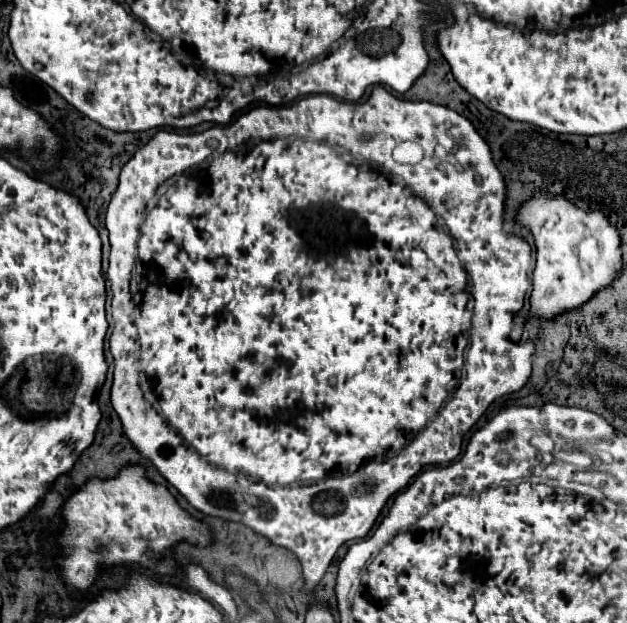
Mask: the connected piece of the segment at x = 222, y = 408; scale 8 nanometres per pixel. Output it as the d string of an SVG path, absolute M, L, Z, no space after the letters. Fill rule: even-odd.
M374 87L372 95L364 101L364 103L348 103L348 101L338 101L334 97L328 97L328 95L310 95L310 97L302 97L300 101L296 101L294 105L278 105L278 107L272 107L272 105L258 105L254 109L248 109L244 111L236 121L228 123L228 125L214 125L202 133L178 133L178 131L158 131L142 149L138 149L134 153L134 157L122 167L122 173L120 173L120 183L118 183L118 189L108 205L108 213L106 213L106 229L110 231L110 243L112 243L112 251L110 251L109 258L109 269L108 277L112 281L112 307L114 307L114 331L112 331L112 337L110 337L110 353L114 355L114 383L112 383L112 397L110 397L110 403L114 407L114 411L118 413L122 425L124 425L124 433L126 437L130 439L130 443L134 445L134 449L144 457L148 459L156 471L170 483L178 489L178 493L194 507L198 509L200 513L204 515L214 515L214 517L220 517L220 519L226 519L226 521L234 521L234 523L240 523L244 527L250 527L254 533L270 539L274 545L280 545L280 547L286 547L290 549L302 563L304 567L304 591L306 593L314 593L320 579L324 577L330 561L334 559L338 547L350 539L360 539L360 537L366 537L366 533L372 529L380 509L384 507L384 503L394 495L398 493L400 489L404 489L412 477L416 477L418 473L422 473L426 467L430 465L446 465L450 461L454 461L460 453L460 445L462 445L462 439L464 435L478 423L478 419L484 415L484 411L500 397L504 395L510 395L510 393L516 393L520 391L530 375L532 375L532 361L534 361L534 355L536 355L536 345L534 341L526 341L526 343L518 343L514 339L510 339L510 331L514 327L514 317L518 315L518 311L524 307L524 299L526 299L526 293L532 289L532 283L530 283L529 271L531 269L531 246L522 238L520 235L514 233L508 233L504 229L504 209L506 209L506 181L504 181L504 175L502 171L496 167L494 159L492 159L492 151L488 147L488 143L482 139L482 135L476 131L476 127L466 119L462 117L460 113L448 109L448 107L442 107L442 105L436 105L436 103L430 103L430 101L404 101L404 99L398 99L396 95L392 95L390 91L386 91L384 87ZM356 131L368 131L372 133L372 139L368 141L368 137L358 139ZM400 141L416 141L426 153L424 153L424 159L430 159L432 165L422 165L422 163L416 163L416 165L404 165L404 163L396 163L392 159L392 151L396 145L400 145ZM438 169L444 171L442 173L442 181L432 181L430 183L430 171ZM170 179L170 185L168 189L158 197L158 201L154 203L152 209L148 209L148 201L154 197L154 193L158 191L160 183ZM440 219L444 219L444 223L448 225L450 229L450 235L454 239L454 247L452 247L452 239L448 235L448 231L444 227L440 227ZM140 265L140 277L136 279L136 287L134 291L130 291L130 287L134 285L134 273ZM468 277L470 277L470 293L472 293L472 329L470 329L470 311L468 311L468 289L464 291L464 285L468 285ZM228 379L228 381L234 381L232 387L230 387L230 397L228 397L228 407L226 407L226 401L218 401L218 389L222 385L222 381ZM208 463L216 469L222 469L222 471L208 471ZM324 493L324 509L318 509L316 507L316 497Z

